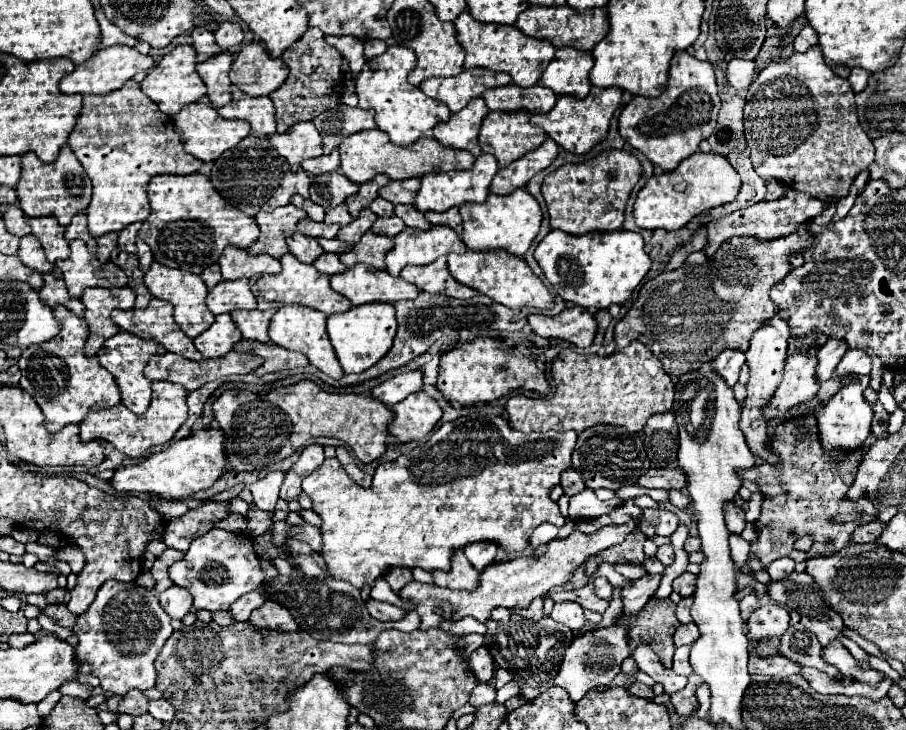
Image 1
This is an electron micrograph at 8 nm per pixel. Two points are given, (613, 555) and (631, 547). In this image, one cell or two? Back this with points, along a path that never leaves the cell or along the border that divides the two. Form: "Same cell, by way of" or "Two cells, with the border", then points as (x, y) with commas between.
Same cell, by way of (622, 550)

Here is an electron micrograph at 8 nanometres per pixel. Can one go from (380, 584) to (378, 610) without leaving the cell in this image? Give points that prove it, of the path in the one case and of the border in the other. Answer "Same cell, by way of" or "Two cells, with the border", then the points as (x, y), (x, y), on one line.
Two cells, with the border (371, 598), (376, 599), (377, 601), (384, 601), (393, 604), (396, 607), (404, 609), (404, 611), (408, 612)

